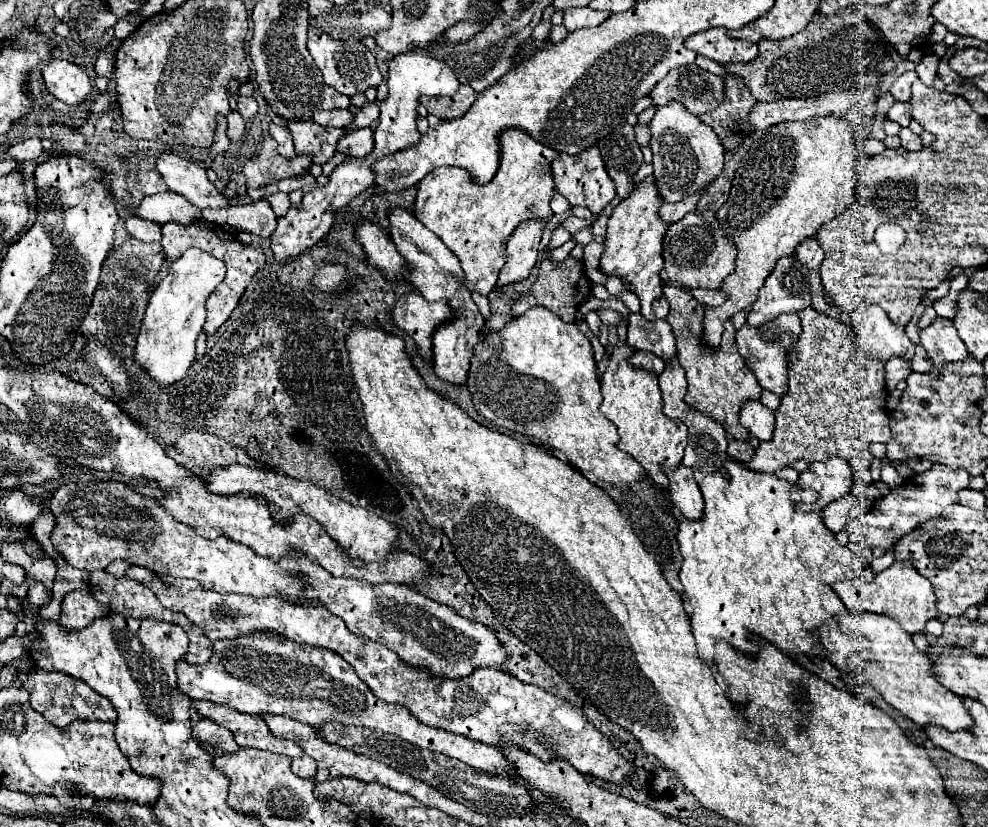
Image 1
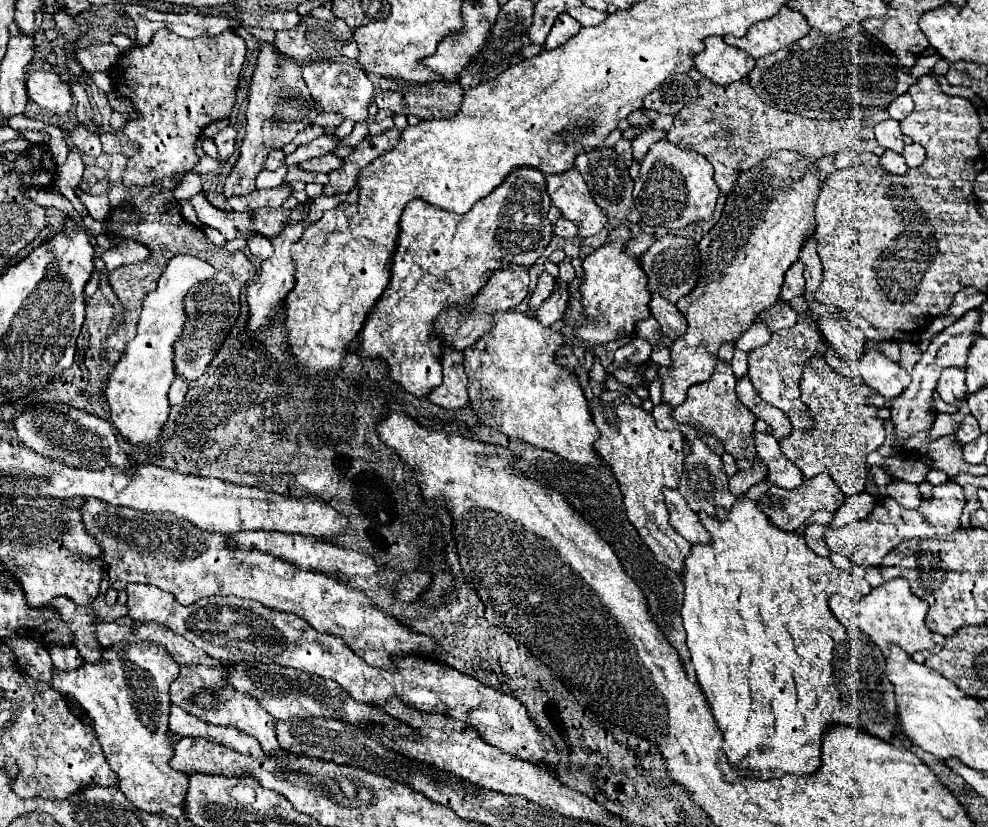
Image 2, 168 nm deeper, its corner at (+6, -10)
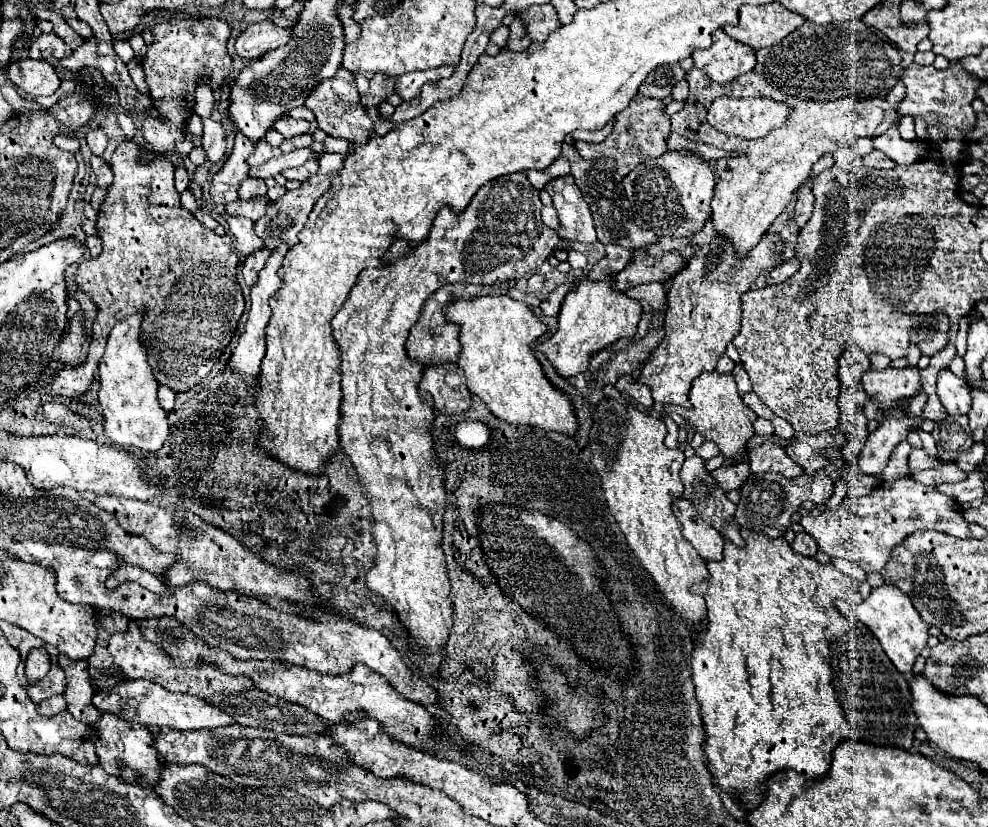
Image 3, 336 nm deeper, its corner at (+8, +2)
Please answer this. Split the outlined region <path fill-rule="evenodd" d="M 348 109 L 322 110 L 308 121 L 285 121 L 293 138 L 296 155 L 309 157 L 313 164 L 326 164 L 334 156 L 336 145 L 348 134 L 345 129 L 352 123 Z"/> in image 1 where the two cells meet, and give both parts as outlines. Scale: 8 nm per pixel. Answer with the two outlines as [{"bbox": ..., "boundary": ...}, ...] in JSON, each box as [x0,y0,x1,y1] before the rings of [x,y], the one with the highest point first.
[{"bbox":[311,109,353,128],"boundary":[[[348,109],[322,110],[313,114],[311,120],[320,126],[343,128],[352,123],[353,114]]]},{"bbox":[285,121,348,164],"boundary":[[[285,121],[293,138],[293,149],[296,155],[309,157],[313,164],[326,164],[334,156],[336,145],[348,134],[343,128],[325,127],[308,121]]]}]

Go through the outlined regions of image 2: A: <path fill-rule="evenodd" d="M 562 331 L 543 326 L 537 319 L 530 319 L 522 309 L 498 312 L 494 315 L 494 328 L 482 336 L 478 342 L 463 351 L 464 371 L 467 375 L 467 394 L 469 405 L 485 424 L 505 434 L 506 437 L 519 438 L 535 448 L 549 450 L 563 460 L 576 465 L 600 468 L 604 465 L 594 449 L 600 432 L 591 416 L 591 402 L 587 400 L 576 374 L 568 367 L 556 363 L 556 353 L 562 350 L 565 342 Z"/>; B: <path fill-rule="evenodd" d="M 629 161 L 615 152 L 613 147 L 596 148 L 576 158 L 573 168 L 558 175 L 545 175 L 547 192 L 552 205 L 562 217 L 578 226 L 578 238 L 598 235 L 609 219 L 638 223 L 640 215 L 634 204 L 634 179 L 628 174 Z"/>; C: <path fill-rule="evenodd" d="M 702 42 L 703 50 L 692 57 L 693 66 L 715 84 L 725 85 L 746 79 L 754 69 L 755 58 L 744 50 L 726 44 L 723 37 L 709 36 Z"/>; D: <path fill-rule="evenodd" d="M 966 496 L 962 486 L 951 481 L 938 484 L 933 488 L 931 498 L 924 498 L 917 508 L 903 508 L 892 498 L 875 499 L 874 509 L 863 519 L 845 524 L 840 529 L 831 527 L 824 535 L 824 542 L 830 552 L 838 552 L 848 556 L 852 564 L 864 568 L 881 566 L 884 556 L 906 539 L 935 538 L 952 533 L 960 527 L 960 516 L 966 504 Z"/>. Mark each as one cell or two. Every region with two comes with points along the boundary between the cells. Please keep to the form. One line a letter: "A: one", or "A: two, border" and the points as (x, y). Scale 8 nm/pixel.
A: one
B: two, border (573, 167), (577, 169), (594, 201), (608, 219)
C: one
D: one

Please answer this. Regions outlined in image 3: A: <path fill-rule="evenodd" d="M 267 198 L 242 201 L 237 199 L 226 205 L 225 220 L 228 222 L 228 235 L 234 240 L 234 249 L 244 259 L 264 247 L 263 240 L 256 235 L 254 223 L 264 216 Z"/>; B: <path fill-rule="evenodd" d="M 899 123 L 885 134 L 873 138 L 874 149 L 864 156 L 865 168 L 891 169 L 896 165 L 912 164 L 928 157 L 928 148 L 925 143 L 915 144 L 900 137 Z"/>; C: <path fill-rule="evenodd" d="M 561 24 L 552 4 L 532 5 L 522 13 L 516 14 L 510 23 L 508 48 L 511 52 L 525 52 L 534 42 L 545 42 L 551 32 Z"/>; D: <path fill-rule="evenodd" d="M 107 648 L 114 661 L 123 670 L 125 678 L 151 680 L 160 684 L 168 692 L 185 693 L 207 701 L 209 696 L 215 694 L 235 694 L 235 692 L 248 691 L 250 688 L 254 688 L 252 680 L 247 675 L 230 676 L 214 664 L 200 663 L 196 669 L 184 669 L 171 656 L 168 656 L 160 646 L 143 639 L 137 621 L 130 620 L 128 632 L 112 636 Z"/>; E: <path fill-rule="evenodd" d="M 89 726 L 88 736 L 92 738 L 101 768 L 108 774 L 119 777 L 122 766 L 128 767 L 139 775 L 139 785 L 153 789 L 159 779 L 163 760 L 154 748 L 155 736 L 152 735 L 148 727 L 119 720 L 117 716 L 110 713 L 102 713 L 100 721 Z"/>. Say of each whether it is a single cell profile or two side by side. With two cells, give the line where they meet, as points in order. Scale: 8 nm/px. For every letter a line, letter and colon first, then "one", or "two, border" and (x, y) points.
A: two, border (225, 214), (241, 215), (254, 222)
B: two, border (873, 150), (881, 151), (896, 164)
C: two, border (516, 15), (523, 23), (527, 36), (533, 42)
D: one
E: one

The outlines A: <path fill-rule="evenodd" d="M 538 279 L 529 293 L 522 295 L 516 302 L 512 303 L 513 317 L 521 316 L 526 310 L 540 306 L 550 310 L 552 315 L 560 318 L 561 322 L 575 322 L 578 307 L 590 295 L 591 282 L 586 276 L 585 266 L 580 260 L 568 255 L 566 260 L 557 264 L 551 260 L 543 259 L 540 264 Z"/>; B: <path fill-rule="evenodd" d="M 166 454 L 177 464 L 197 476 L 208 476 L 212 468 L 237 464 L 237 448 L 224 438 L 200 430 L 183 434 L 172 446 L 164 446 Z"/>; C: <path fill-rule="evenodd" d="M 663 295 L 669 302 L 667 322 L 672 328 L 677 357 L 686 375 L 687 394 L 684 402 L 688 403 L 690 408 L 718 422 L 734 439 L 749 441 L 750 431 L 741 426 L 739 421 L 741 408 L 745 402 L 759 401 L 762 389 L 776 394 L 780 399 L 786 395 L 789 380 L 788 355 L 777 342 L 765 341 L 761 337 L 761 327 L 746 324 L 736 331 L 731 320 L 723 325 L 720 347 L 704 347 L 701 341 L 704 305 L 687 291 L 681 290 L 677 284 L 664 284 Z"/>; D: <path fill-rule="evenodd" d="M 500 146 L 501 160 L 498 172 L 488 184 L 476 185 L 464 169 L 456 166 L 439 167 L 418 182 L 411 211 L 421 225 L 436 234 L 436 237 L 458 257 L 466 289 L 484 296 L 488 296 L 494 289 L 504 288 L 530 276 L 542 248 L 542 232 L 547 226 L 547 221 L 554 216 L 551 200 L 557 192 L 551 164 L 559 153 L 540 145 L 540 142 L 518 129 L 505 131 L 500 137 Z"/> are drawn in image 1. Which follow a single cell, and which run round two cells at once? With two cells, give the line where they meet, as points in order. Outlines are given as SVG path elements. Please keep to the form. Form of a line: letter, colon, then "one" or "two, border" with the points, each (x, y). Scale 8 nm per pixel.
A: one
B: one
C: two, border (736, 331), (734, 339), (739, 356), (751, 371), (761, 389)
D: two, border (546, 221), (524, 221), (511, 234), (505, 244), (505, 261), (499, 269), (495, 288)

